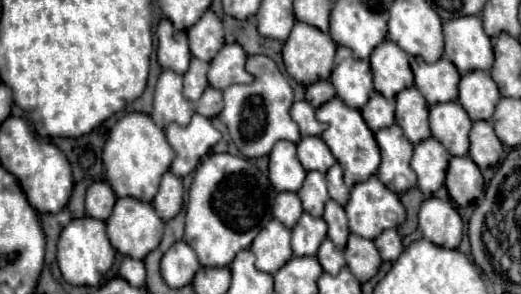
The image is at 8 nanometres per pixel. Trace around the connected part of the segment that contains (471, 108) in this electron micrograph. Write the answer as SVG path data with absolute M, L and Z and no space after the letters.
M470 71L460 77L458 103L466 109L472 121L478 121L478 119L488 121L500 97L502 95L494 79L490 79L488 71Z

